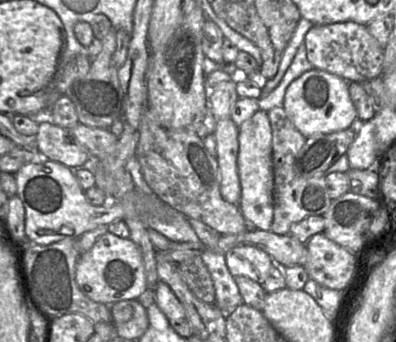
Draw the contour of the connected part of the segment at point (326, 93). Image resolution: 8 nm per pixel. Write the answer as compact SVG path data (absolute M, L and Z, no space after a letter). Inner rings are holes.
M313 68L288 86L283 108L296 129L306 138L318 133L328 134L348 129L359 119L349 95L349 83L337 75Z

